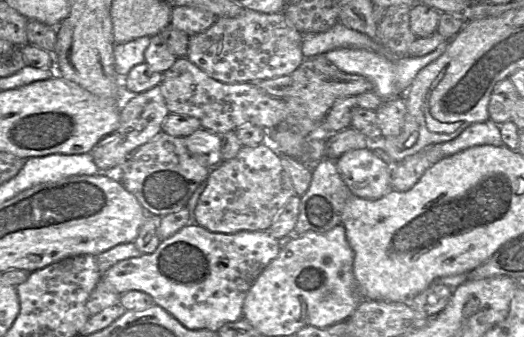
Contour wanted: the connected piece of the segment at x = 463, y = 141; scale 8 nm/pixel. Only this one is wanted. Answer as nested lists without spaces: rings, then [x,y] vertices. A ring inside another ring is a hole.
[[[490,119],[485,122],[474,123],[466,128],[458,137],[448,142],[439,143],[439,149],[444,157],[447,157],[467,148],[480,145],[504,145],[500,125]]]

